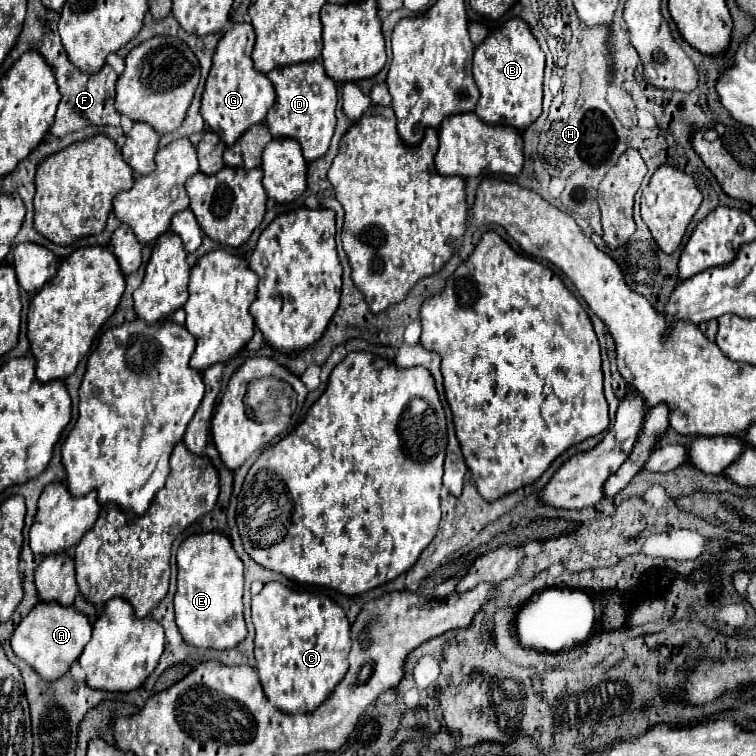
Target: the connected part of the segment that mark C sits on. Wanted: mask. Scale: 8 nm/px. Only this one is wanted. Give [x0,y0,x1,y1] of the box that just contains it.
[251,582,351,712]

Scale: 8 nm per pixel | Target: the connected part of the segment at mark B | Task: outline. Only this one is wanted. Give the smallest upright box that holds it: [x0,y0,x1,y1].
[473,18,545,130]

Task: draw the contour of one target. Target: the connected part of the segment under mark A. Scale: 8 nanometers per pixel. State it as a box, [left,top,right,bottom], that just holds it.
[11,602,91,680]

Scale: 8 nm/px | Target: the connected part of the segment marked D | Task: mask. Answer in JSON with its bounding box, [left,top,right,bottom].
[265,60,337,162]

